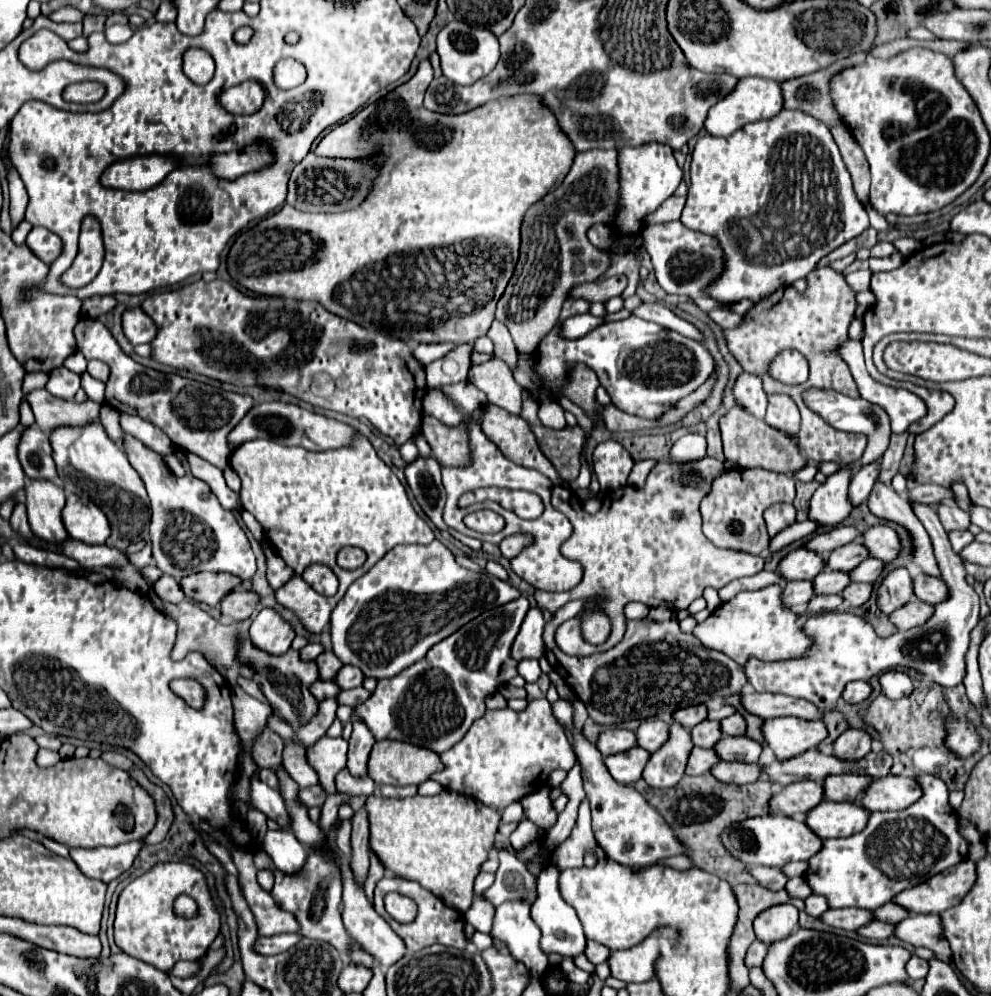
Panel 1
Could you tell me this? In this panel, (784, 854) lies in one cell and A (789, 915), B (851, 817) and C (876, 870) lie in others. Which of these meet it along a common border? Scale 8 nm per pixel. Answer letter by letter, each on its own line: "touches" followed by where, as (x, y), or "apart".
A: apart
B: touches (812, 830)
C: touches (817, 852)

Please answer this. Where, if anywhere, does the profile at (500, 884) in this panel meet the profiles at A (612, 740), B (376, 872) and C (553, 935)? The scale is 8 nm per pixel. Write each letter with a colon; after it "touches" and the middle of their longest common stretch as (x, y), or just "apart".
A: apart
B: apart
C: touches (535, 890)

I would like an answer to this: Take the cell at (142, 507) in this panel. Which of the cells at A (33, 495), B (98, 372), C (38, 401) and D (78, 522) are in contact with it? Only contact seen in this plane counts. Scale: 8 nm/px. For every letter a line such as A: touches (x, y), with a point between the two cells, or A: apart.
A: touches (60, 486)
B: apart
C: touches (73, 425)
D: touches (100, 510)

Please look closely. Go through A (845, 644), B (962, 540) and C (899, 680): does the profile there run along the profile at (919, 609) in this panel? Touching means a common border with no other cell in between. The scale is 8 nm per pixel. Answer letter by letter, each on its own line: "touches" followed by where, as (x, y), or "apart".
A: touches (921, 624)
B: apart
C: apart

